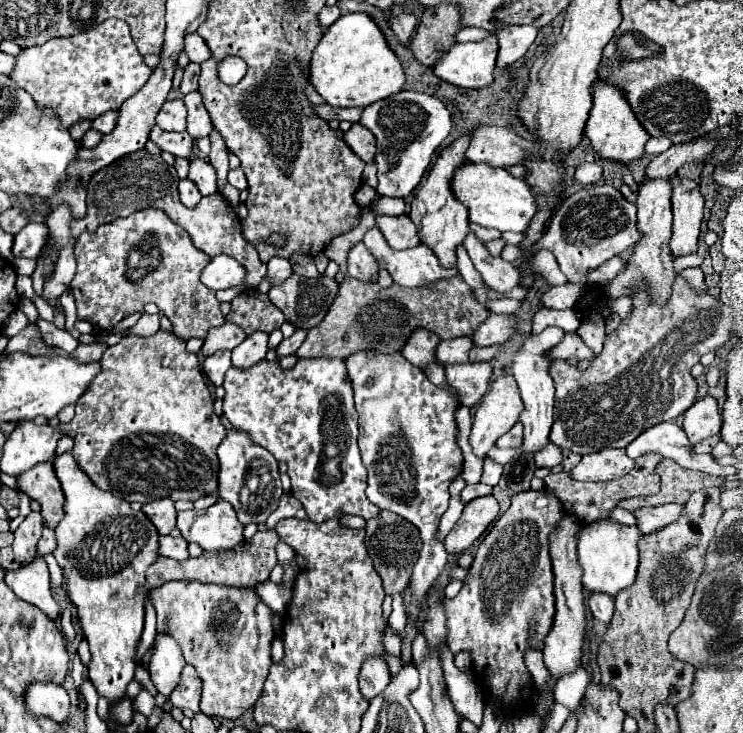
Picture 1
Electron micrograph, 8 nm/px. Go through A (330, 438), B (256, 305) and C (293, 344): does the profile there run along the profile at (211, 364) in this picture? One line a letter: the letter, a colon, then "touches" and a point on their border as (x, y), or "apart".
A: touches (225, 375)
B: apart
C: apart

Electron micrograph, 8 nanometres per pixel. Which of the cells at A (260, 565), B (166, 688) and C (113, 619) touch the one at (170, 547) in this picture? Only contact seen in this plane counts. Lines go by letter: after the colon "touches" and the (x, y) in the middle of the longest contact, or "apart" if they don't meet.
A: touches (174, 558)
B: apart
C: touches (158, 546)

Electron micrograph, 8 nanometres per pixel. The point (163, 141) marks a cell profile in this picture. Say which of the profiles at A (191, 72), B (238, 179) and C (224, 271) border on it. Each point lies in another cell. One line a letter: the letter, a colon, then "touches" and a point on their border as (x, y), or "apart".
A: apart
B: apart
C: apart

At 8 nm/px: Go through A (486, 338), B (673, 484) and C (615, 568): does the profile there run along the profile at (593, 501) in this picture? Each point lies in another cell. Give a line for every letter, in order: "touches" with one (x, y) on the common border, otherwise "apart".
A: apart
B: touches (647, 494)
C: touches (596, 521)

